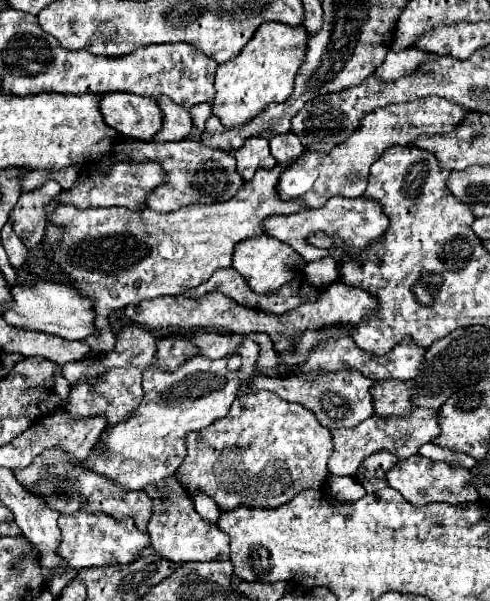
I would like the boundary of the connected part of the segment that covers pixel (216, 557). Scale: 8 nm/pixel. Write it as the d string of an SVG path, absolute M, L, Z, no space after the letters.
M165 477L163 481L157 481L155 485L147 485L143 489L153 499L153 515L147 525L151 547L173 563L187 563L187 561L227 561L230 559L230 538L223 533L217 525L207 525L193 507L193 501L183 489L179 487L179 481L175 477Z

